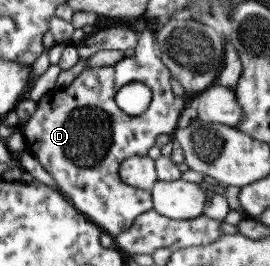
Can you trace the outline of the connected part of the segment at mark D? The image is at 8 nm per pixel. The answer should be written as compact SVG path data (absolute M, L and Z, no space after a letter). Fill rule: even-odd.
M140 32L134 55L123 57L113 66L87 68L68 86L42 95L35 112L20 128L25 149L58 186L59 193L111 237L132 225L132 221L152 208L151 194L119 179L118 167L124 158L146 155L156 136L171 136L184 100L170 89L169 71L156 53L155 39L150 32ZM142 82L151 92L150 103L138 116L128 116L114 102L114 96L124 84Z

